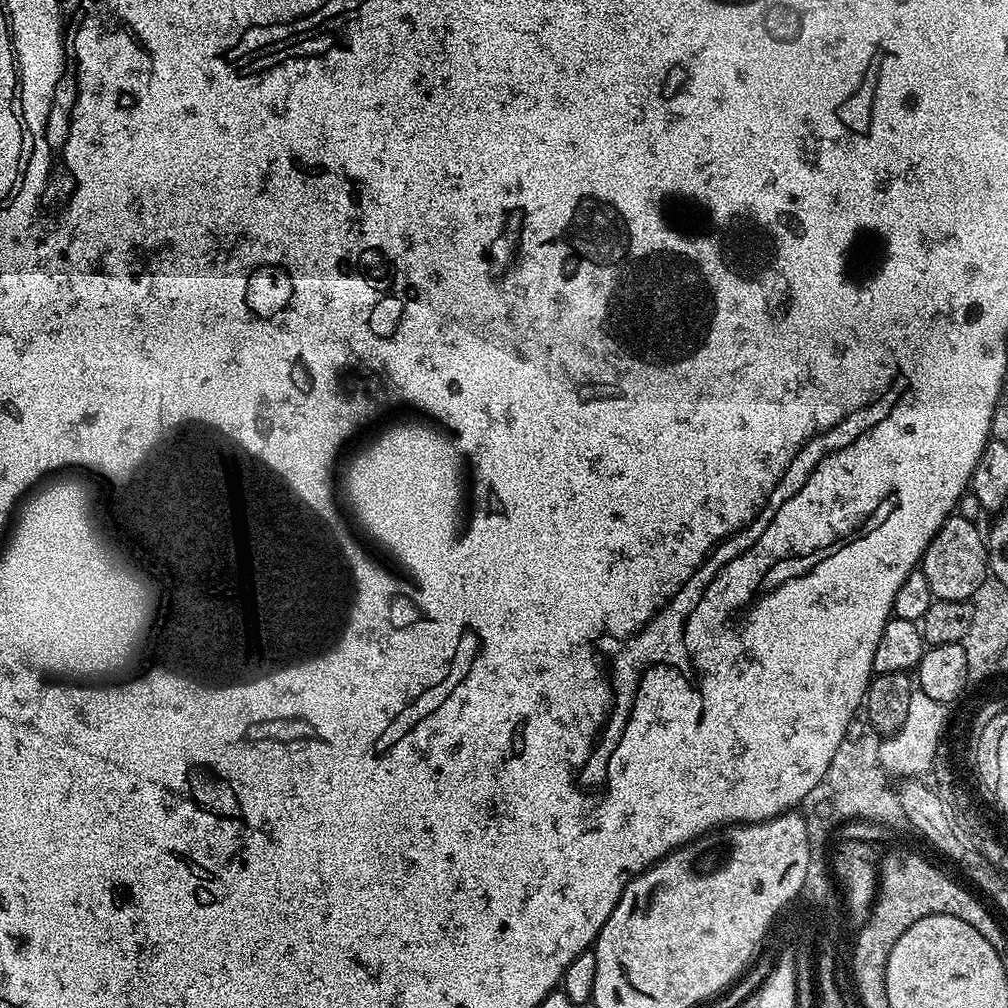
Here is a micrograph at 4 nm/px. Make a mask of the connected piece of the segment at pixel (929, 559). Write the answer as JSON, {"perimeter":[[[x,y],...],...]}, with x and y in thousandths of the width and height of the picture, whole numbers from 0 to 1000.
{"perimeter":[[[952,511],[941,512],[940,517],[929,527],[923,542],[919,542],[917,555],[911,561],[912,566],[919,569],[919,577],[923,577],[926,592],[931,595],[966,590],[970,581],[982,571],[977,529],[968,525],[966,517]]]}

